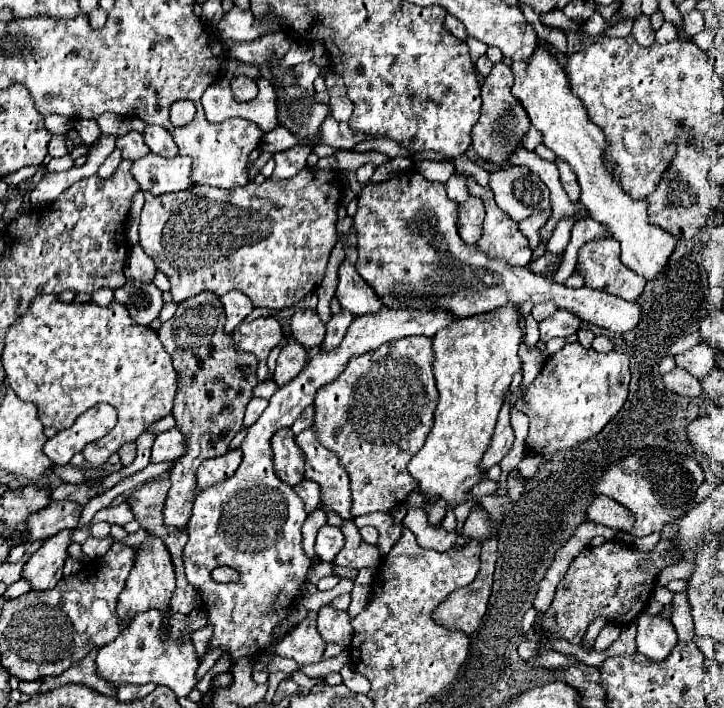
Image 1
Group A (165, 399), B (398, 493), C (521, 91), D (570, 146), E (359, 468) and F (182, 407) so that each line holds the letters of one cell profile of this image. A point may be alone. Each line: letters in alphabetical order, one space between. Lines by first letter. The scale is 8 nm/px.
A
B E
C D
F

